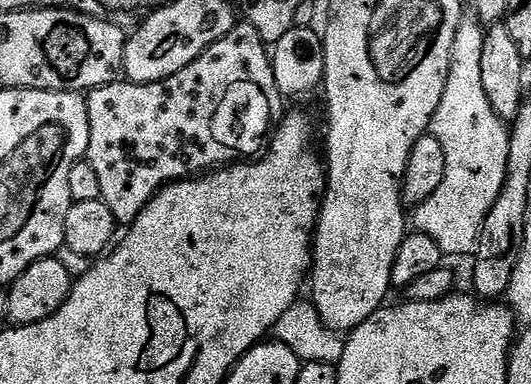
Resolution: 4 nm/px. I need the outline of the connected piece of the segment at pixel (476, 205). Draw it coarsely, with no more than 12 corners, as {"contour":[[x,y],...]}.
{"contour":[[456,29],[429,134],[446,181],[412,211],[471,256],[507,175],[509,128],[480,78],[486,32]]}

